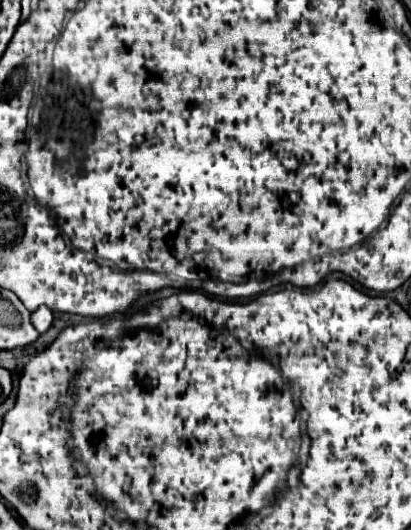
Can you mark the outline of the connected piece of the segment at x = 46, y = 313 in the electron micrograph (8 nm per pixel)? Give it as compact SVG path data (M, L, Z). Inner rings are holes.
M40 307L40 309L36 309L36 313L32 313L32 323L36 325L36 329L40 333L46 333L50 329L52 319L54 319L54 315L48 307Z

